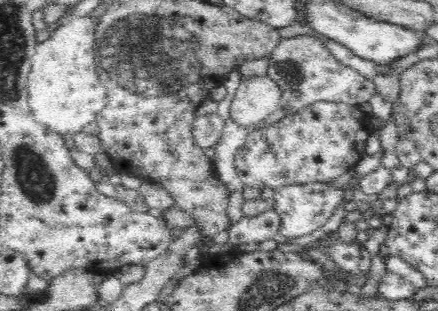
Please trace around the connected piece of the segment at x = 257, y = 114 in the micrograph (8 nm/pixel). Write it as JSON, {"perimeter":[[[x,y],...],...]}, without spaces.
{"perimeter":[[[266,75],[247,77],[231,97],[230,119],[253,129],[278,109],[279,88]]]}

